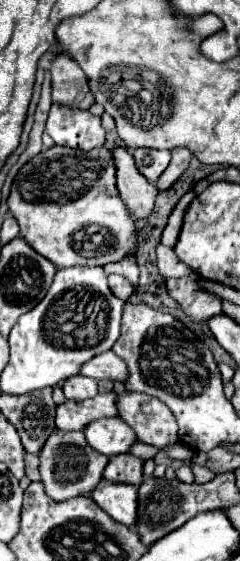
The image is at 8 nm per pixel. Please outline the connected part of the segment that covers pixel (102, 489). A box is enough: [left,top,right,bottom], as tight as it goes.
[91,482,137,528]

